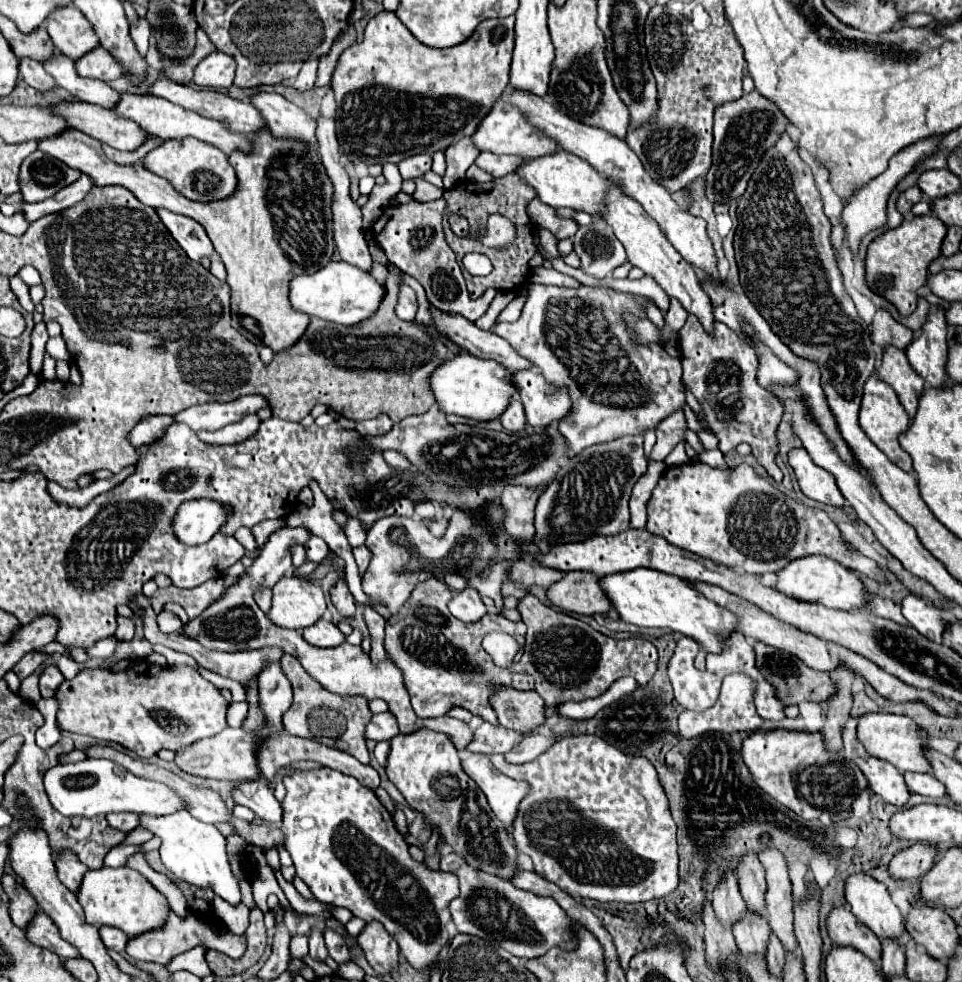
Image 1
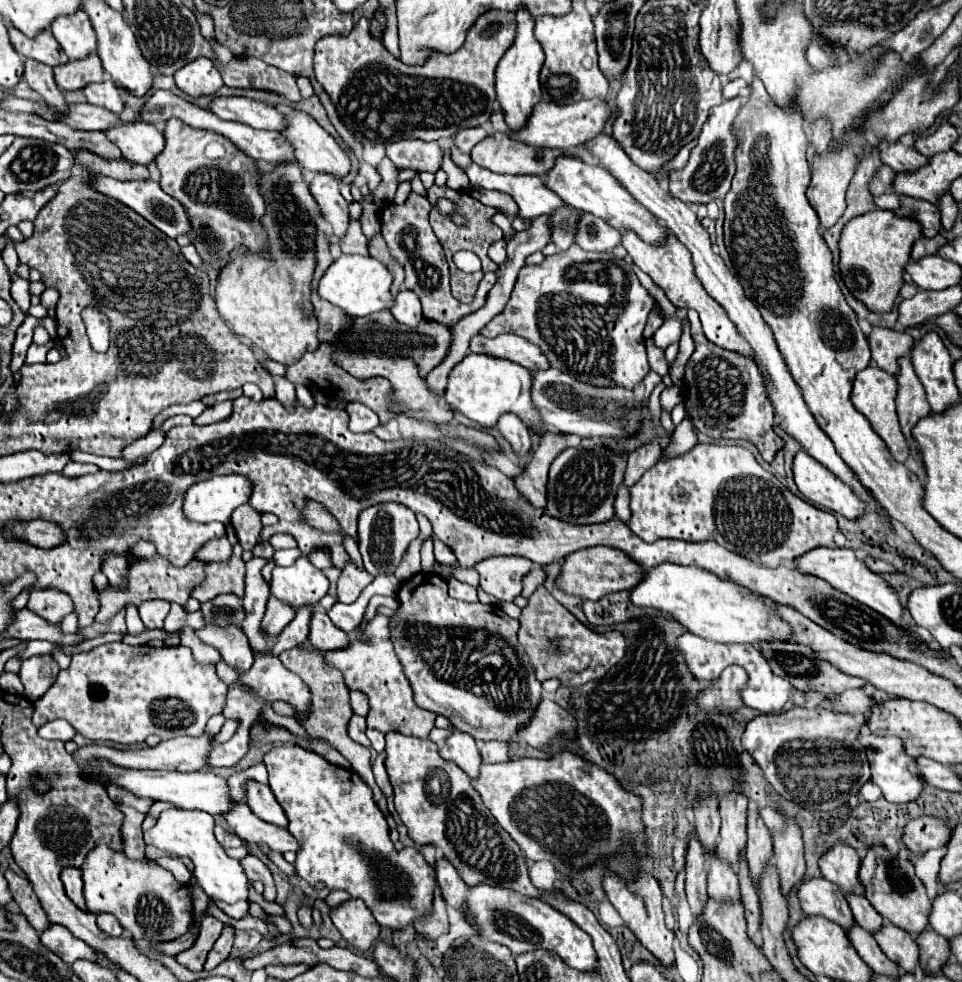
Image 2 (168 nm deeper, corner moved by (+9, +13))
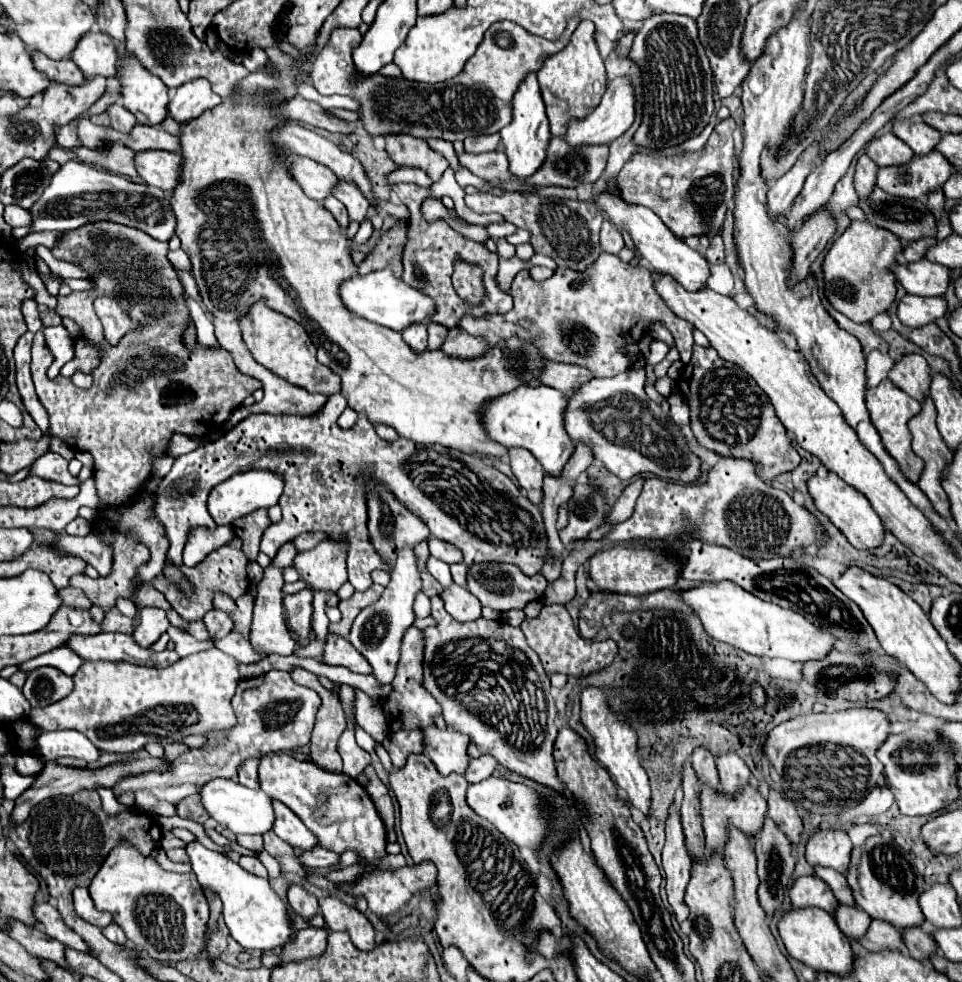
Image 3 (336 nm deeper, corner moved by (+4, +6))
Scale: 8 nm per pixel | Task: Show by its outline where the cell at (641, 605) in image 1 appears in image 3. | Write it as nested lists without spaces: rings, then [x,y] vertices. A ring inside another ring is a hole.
[[[702,582],[698,588],[682,592],[682,600],[694,608],[694,612],[704,624],[704,630],[710,636],[734,648],[740,648],[752,656],[786,658],[794,662],[822,660],[828,656],[836,642],[836,636],[832,636],[830,632],[822,632],[798,612],[760,600],[758,596],[742,590],[732,582]]]

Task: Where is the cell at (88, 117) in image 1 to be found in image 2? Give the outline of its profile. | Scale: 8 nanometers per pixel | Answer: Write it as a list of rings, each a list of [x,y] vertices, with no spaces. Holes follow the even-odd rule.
[[[121,119],[113,129],[105,129],[109,141],[113,141],[125,159],[141,165],[149,165],[163,149],[163,133],[145,121],[125,121]]]

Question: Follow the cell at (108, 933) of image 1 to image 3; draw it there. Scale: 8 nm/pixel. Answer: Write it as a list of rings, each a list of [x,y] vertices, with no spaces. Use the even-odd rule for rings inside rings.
[[[110,924],[110,926],[106,926],[106,928],[102,928],[102,934],[110,940],[110,942],[114,942],[114,944],[120,944],[120,946],[124,946],[126,942],[128,942],[128,938],[126,938],[126,934],[122,932],[122,928],[118,926],[118,924]]]

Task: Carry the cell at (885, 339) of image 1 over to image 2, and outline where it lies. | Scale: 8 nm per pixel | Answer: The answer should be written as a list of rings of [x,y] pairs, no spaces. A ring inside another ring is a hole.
[[[873,327],[869,335],[871,345],[871,357],[877,361],[877,365],[895,375],[897,373],[897,359],[901,355],[907,355],[913,347],[913,337],[903,331],[887,329],[887,327]]]

